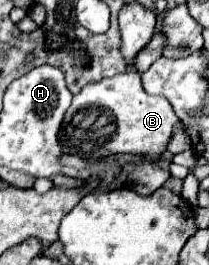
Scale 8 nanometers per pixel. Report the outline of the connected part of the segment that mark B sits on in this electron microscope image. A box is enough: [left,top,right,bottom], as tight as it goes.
[59,71,179,163]

